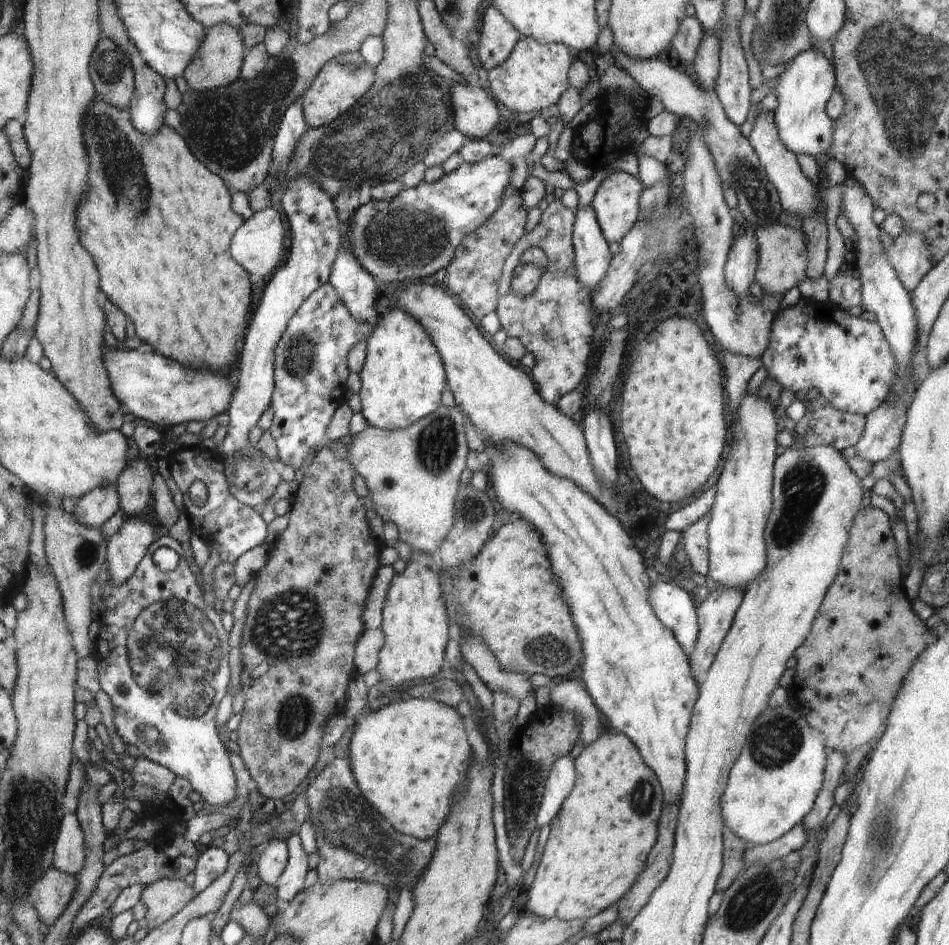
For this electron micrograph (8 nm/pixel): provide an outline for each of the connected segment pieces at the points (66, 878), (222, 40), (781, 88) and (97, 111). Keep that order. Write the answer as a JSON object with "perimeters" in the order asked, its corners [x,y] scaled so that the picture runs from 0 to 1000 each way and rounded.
{"perimeters":[[[[56,916],[48,921],[32,940],[31,953],[37,961],[42,976],[55,980],[61,969],[76,954],[82,940],[79,927],[67,925]]],[[[242,25],[223,28],[218,31],[218,39],[211,49],[211,55],[207,57],[207,61],[203,61],[201,69],[194,74],[193,81],[200,95],[214,98],[230,95],[244,89],[253,80],[255,63],[257,63],[257,46],[252,30],[247,30]]],[[[858,52],[843,55],[819,83],[820,114],[813,120],[820,146],[835,163],[849,163],[859,168],[868,161],[875,163],[880,129],[872,124],[870,112],[879,97],[880,86],[880,69],[875,56]]],[[[107,104],[95,110],[90,123],[89,152],[93,154],[97,184],[93,184],[95,201],[80,220],[80,239],[84,239],[84,256],[105,277],[105,305],[137,337],[145,359],[171,366],[164,372],[198,383],[198,387],[219,385],[240,392],[255,370],[266,309],[261,288],[242,271],[242,252],[257,237],[257,231],[244,224],[240,199],[202,165],[189,139],[173,132],[166,142],[156,144],[139,133],[135,116],[122,114]]]]}

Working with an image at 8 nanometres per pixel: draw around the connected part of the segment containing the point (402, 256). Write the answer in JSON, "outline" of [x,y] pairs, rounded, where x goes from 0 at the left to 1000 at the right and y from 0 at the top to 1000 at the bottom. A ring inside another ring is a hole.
{"outline":[[[518,164],[517,166],[510,167],[507,171],[502,171],[502,174],[488,172],[482,180],[478,180],[478,182],[468,184],[466,188],[457,193],[457,195],[451,195],[451,193],[446,192],[436,199],[426,200],[417,210],[413,210],[413,212],[409,212],[409,214],[392,212],[388,214],[388,216],[379,218],[378,222],[375,222],[375,225],[372,228],[373,230],[370,232],[371,239],[369,239],[369,246],[367,246],[367,256],[371,256],[371,265],[373,265],[371,269],[373,269],[373,273],[379,277],[379,281],[384,281],[386,288],[390,288],[390,290],[396,292],[400,298],[406,298],[407,301],[413,301],[413,298],[428,299],[428,296],[434,296],[434,294],[445,295],[445,292],[453,292],[453,290],[457,290],[459,286],[470,284],[470,281],[475,280],[477,269],[481,267],[481,262],[485,260],[485,256],[487,256],[493,248],[499,246],[510,233],[514,233],[514,231],[525,222],[525,218],[529,216],[529,207],[531,207],[533,195],[537,193],[537,180],[541,181],[541,175],[540,178],[537,178],[535,170],[527,169],[527,165],[525,164]]]}

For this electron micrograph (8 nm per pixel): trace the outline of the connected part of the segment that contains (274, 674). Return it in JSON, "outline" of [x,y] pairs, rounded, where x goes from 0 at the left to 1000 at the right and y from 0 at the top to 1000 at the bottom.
{"outline":[[[365,459],[358,466],[352,468],[344,467],[338,474],[335,475],[333,484],[329,491],[321,496],[321,502],[314,514],[314,519],[308,525],[308,535],[306,541],[306,553],[301,557],[299,565],[291,571],[291,576],[287,576],[280,585],[280,598],[270,606],[270,620],[263,629],[263,635],[259,639],[259,656],[257,656],[257,665],[255,665],[255,681],[253,681],[253,692],[255,692],[255,712],[253,713],[254,733],[257,734],[257,750],[253,759],[251,768],[251,789],[253,790],[253,802],[257,806],[259,816],[262,821],[272,829],[271,836],[275,841],[283,846],[299,844],[301,840],[310,838],[312,832],[325,821],[327,813],[333,808],[335,802],[335,794],[337,794],[337,781],[339,781],[340,771],[346,762],[352,759],[360,759],[362,749],[367,745],[367,729],[369,728],[369,717],[373,713],[373,684],[378,680],[379,671],[384,667],[384,658],[381,658],[381,648],[384,648],[384,639],[388,634],[386,622],[392,620],[394,607],[398,603],[398,580],[396,580],[396,571],[390,567],[390,559],[386,552],[386,544],[384,544],[384,535],[381,529],[375,525],[371,510],[375,498],[371,497],[369,491],[369,470],[371,470],[370,459]]]}

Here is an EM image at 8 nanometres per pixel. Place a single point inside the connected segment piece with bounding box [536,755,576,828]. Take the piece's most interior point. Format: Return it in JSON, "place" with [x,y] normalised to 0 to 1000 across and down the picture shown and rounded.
{"place":[590,826]}

